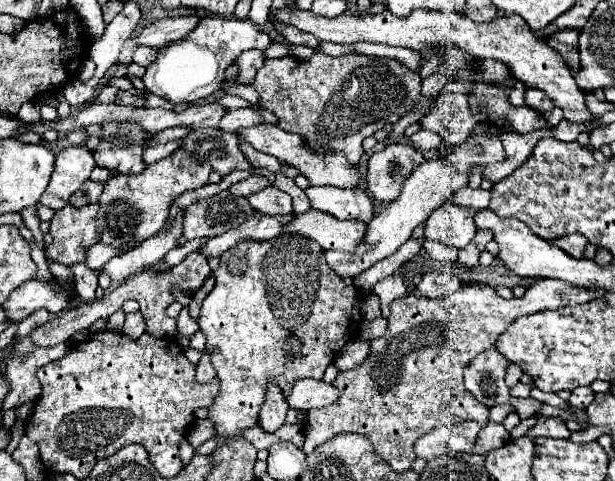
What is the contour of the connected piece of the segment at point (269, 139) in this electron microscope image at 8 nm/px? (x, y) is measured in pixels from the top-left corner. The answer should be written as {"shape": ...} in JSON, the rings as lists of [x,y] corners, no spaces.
{"shape":[[[257,125],[257,127],[249,127],[249,129],[239,129],[239,133],[243,133],[243,137],[261,153],[273,155],[279,159],[279,163],[287,163],[291,167],[295,167],[301,175],[305,175],[309,179],[309,183],[315,185],[333,185],[333,187],[357,187],[359,183],[359,171],[355,165],[351,165],[345,157],[345,153],[315,153],[309,151],[309,147],[305,147],[305,143],[301,143],[299,135],[293,133],[285,133],[281,127],[277,125]]]}

